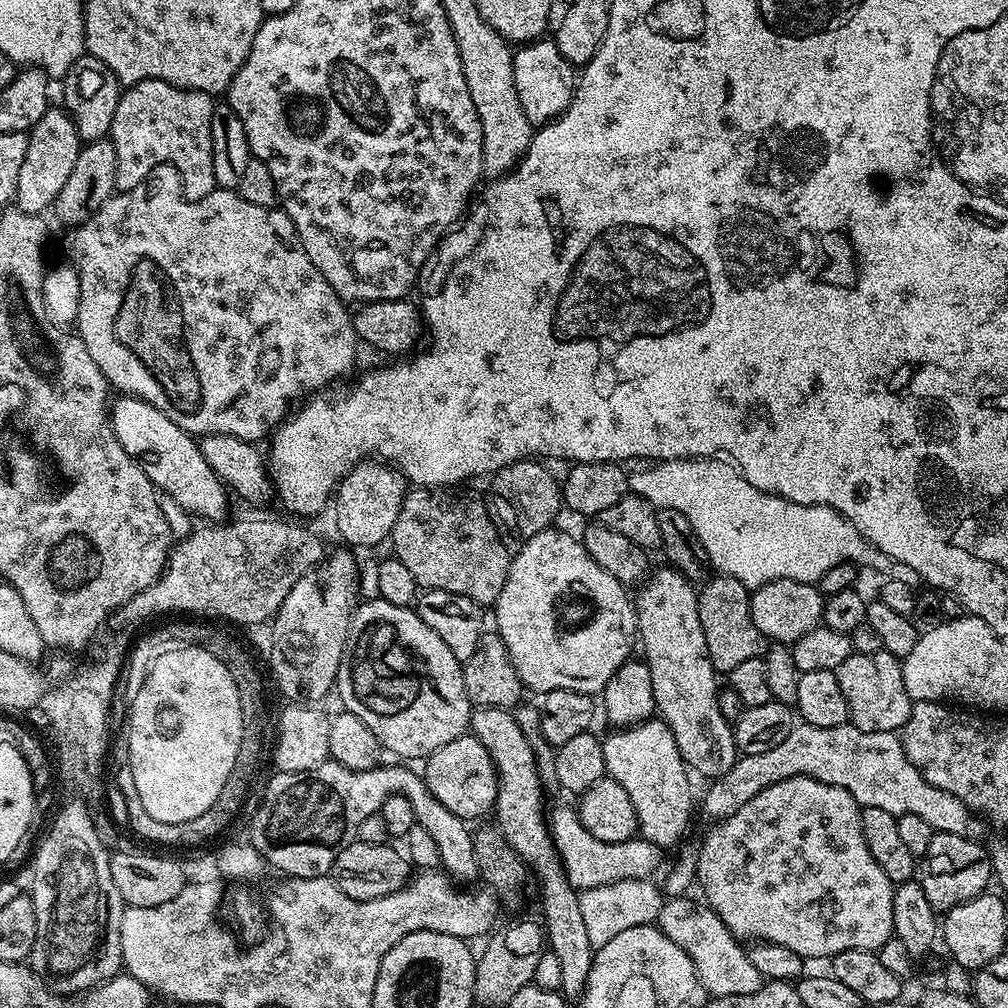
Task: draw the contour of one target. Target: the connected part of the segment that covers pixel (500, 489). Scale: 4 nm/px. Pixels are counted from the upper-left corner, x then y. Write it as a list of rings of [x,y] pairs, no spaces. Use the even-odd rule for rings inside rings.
[[[536,458],[519,460],[491,473],[487,481],[489,482],[488,496],[486,495],[488,515],[505,537],[513,536],[516,542],[526,541],[534,534],[553,527],[552,519],[562,512],[561,481],[555,480],[540,464],[543,463]]]

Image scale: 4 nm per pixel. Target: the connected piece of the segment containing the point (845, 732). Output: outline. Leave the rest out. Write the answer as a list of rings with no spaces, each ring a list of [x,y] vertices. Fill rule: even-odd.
[[[803,722],[797,723],[786,734],[786,739],[778,742],[778,746],[766,750],[763,754],[741,755],[726,770],[726,774],[713,779],[708,788],[708,793],[704,796],[704,812],[709,816],[709,821],[716,822],[726,819],[730,814],[734,814],[754,798],[766,786],[774,786],[774,782],[782,782],[786,778],[795,776],[809,776],[818,782],[826,782],[846,790],[855,798],[857,804],[869,808],[878,806],[878,810],[886,810],[886,814],[894,814],[896,817],[902,814],[918,814],[918,818],[923,818],[925,822],[930,822],[930,826],[937,832],[949,832],[969,838],[983,837],[984,828],[979,824],[971,808],[968,808],[954,794],[946,790],[938,790],[922,778],[919,770],[906,758],[904,745],[901,737],[895,732],[863,732],[858,730],[850,722],[842,726],[814,726]]]

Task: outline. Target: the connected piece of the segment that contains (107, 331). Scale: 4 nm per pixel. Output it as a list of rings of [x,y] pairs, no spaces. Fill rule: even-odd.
[[[159,164],[150,170],[150,174],[146,174],[142,182],[138,182],[138,186],[111,195],[100,209],[93,212],[84,224],[75,229],[74,234],[76,237],[72,240],[70,264],[76,269],[81,286],[81,297],[78,298],[78,312],[74,328],[82,338],[86,350],[90,350],[90,358],[98,362],[98,370],[102,370],[109,385],[116,380],[122,380],[124,394],[130,390],[140,390],[140,384],[128,384],[130,378],[110,378],[112,377],[110,360],[114,354],[118,354],[118,348],[112,346],[112,334],[114,334],[114,340],[130,356],[142,362],[154,378],[160,378],[164,390],[172,394],[172,400],[168,396],[168,404],[176,402],[172,408],[178,414],[182,414],[178,418],[177,426],[193,437],[233,435],[234,438],[251,442],[259,442],[258,440],[263,436],[264,439],[271,437],[272,433],[293,411],[297,402],[332,386],[339,376],[346,375],[356,364],[354,356],[356,331],[352,325],[352,312],[346,307],[345,301],[341,300],[338,293],[332,289],[330,282],[322,278],[314,262],[310,262],[298,238],[294,222],[279,207],[254,206],[254,202],[246,202],[246,198],[242,198],[239,191],[236,190],[217,190],[201,200],[185,200],[178,187],[178,173],[175,166]],[[122,268],[126,270],[130,268],[124,290],[122,290]]]

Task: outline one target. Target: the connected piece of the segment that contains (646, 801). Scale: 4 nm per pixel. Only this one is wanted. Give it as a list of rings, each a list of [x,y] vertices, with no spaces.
[[[659,718],[644,720],[641,724],[635,724],[633,728],[612,730],[609,733],[609,736],[605,735],[602,740],[604,770],[611,780],[618,782],[618,786],[626,790],[626,794],[630,794],[630,802],[634,802],[636,811],[639,835],[661,850],[674,847],[683,838],[684,831],[692,820],[692,784],[688,781],[690,772],[674,742],[674,734]]]

